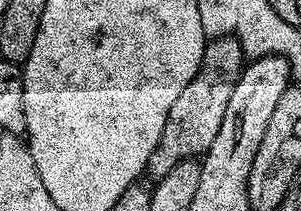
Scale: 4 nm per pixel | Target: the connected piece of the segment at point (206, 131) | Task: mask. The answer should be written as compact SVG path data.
M234 36L212 37L208 41L197 72L170 106L160 141L149 156L146 175L151 176L152 181L158 182L182 160L194 159L207 152L221 128L233 86L239 80L244 66L244 54Z

